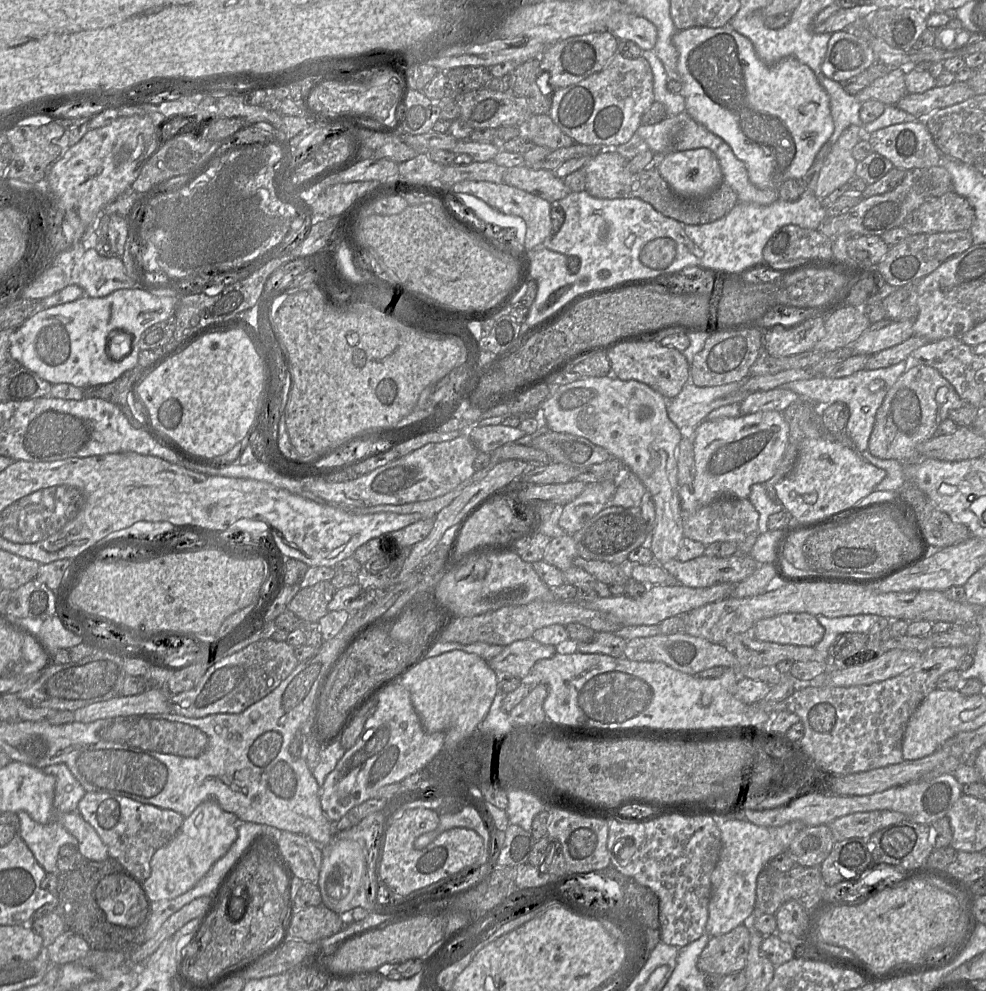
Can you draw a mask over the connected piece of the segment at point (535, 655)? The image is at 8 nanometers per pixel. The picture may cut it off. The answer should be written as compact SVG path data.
M533 639L518 640L487 662L495 672L509 673L523 679L538 661L552 658L559 649Z

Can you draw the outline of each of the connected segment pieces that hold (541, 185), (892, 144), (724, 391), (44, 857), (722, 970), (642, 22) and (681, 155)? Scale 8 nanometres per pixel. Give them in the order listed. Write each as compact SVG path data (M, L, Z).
M528 165L508 168L503 183L537 195L550 203L566 197L570 190L554 171L533 169Z
M924 120L891 125L865 134L862 139L867 139L874 152L887 158L897 168L910 170L942 165L942 154L934 143Z
M740 382L698 387L685 383L674 398L664 397L669 419L684 433L692 433L708 414L721 406L741 403L753 392L740 391Z
M25 811L16 813L20 819L19 836L26 843L37 862L47 873L59 875L57 860L63 845L78 849L77 839L55 818L47 824L34 821Z
M740 925L728 933L713 936L701 952L698 969L705 974L729 975L744 971L750 947L750 930Z
M615 13L606 23L606 31L619 41L632 41L642 51L653 50L657 41L657 28L635 13Z
M707 148L656 156L656 166L671 189L682 197L707 196L723 182L718 159Z

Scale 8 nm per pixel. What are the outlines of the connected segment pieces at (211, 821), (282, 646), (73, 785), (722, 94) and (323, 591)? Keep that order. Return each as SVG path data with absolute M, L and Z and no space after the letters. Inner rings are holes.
M214 800L202 803L188 817L185 817L174 837L166 845L159 848L151 858L151 874L148 879L141 883L149 902L171 900L192 889L214 863L226 854L237 839L237 823L238 819L233 814L225 812Z
M271 638L251 643L211 665L192 689L171 695L170 713L187 718L203 718L217 713L241 713L272 692L298 663L294 647L286 641L277 642Z
M55 764L42 769L45 774L55 777L53 806L58 814L77 811L78 803L86 794L65 764Z
M729 24L719 28L678 30L672 42L678 52L685 111L731 147L736 157L745 164L754 186L778 190L789 179L808 176L816 154L834 131L829 96L811 68L795 58L786 58L775 65L764 63L757 56L752 42Z
M330 581L301 588L288 604L288 610L304 622L319 622L328 613L328 604L335 592L336 589Z

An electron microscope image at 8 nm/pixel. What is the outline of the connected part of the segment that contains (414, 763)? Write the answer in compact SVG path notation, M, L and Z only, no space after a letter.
M400 682L383 689L376 699L376 710L366 720L357 741L345 751L320 787L321 808L333 823L353 807L378 797L383 786L400 782L423 769L425 773L443 759L443 733L424 729L408 690Z

